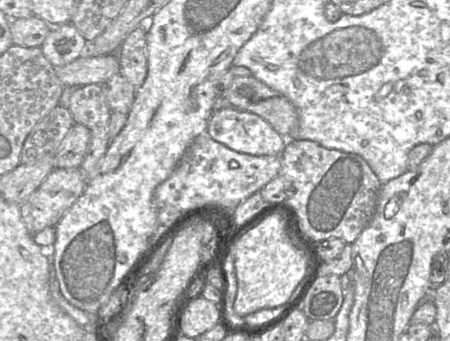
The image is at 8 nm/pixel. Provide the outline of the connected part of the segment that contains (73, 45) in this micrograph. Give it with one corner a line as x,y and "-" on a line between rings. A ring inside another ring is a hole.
72,23
52,26
41,45
45,58
54,66
67,65
82,54
86,40

